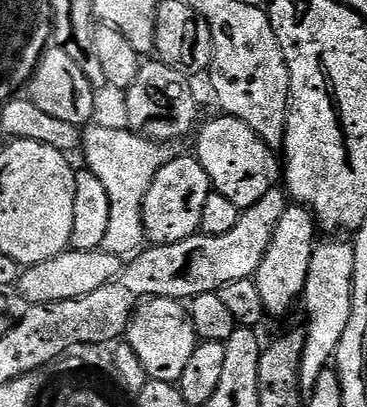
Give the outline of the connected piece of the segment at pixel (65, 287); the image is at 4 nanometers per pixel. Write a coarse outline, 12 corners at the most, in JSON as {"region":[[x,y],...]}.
{"region":[[65,251],[27,266],[28,305],[78,299],[125,267],[119,252]]}

